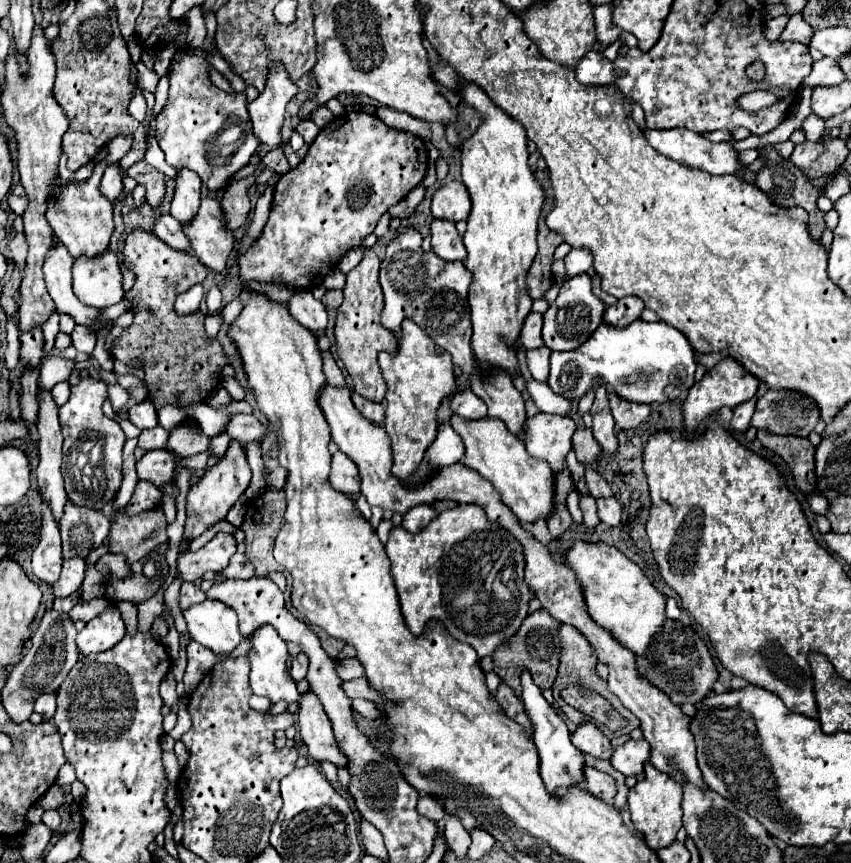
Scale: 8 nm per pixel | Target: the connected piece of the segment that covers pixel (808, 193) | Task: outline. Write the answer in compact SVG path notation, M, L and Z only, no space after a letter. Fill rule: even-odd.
M764 145L760 149L760 157L764 159L764 165L762 169L756 173L756 187L760 187L764 193L770 195L770 199L780 205L780 207L792 207L792 205L800 205L808 211L810 215L810 221L808 221L808 227L810 227L810 235L814 235L816 239L820 239L822 231L824 231L824 213L820 213L820 209L816 207L816 199L820 197L818 189L808 181L808 177L790 161L790 159L784 159L780 157L780 153L774 149L774 145Z

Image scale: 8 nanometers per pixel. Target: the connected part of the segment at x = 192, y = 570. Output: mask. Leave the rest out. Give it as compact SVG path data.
M220 531L200 551L186 551L178 555L178 577L184 581L198 581L204 573L220 573L228 567L230 557L236 553L236 539L230 533Z

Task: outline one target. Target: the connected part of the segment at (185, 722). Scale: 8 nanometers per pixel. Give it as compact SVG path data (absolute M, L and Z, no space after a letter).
M181 699L178 702L178 718L175 727L169 732L174 740L180 740L182 735L188 731L192 725L191 717L188 713L187 701Z

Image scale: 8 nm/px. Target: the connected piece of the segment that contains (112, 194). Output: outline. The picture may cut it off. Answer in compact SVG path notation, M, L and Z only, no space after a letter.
M112 163L106 167L106 173L102 177L102 183L100 183L100 191L106 199L110 201L116 201L122 193L122 169L120 169L120 163Z

